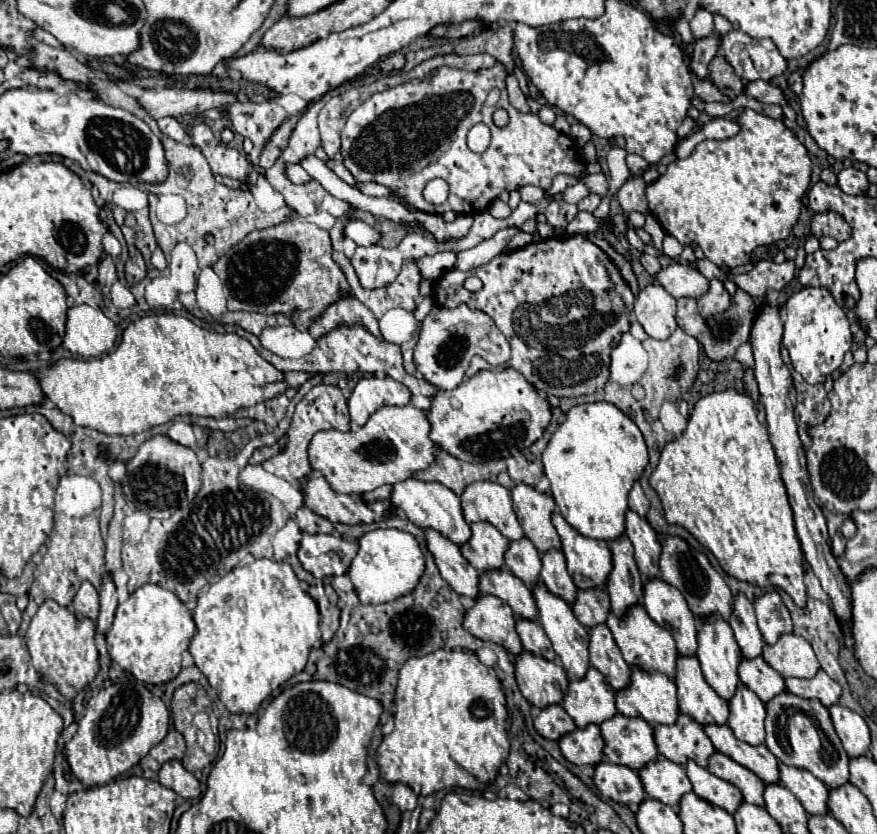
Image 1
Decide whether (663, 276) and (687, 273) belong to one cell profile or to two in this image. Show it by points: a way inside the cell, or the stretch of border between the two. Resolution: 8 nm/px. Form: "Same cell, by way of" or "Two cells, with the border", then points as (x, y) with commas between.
Same cell, by way of (675, 273)

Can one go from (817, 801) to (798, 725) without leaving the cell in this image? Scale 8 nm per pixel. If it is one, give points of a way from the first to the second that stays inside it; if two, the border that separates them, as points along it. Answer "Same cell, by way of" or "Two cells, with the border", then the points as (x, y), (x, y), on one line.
Two cells, with the border (780, 763), (811, 772), (813, 776), (816, 776), (830, 789)

